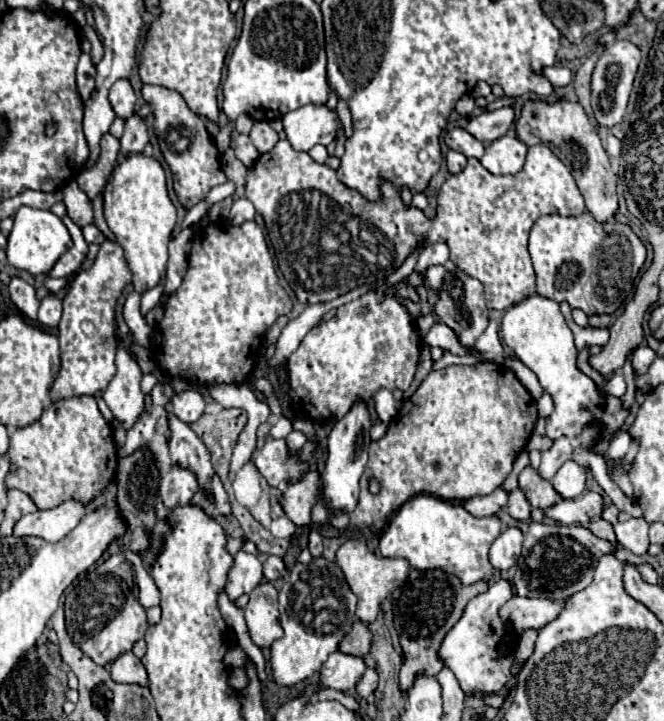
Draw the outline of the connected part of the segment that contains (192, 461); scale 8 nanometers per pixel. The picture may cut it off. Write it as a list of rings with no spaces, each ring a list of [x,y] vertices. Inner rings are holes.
[[[171,402],[165,406],[167,410],[167,422],[171,430],[169,438],[169,454],[171,460],[177,464],[183,464],[185,468],[191,468],[199,480],[199,486],[209,492],[209,478],[213,476],[213,466],[211,466],[211,454],[203,440],[173,414]]]

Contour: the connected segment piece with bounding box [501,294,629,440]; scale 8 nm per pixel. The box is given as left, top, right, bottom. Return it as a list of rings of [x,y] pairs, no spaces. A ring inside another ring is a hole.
[[[533,294],[523,302],[511,306],[503,316],[501,334],[503,334],[503,342],[515,352],[515,356],[529,370],[537,374],[545,392],[553,396],[555,412],[547,418],[547,436],[551,440],[557,440],[561,436],[573,438],[589,422],[599,422],[605,432],[617,432],[621,428],[629,410],[621,408],[619,398],[617,398],[617,410],[615,410],[615,398],[613,396],[607,398],[599,394],[595,382],[577,370],[575,366],[577,348],[573,344],[573,334],[565,324],[565,318],[555,300]]]

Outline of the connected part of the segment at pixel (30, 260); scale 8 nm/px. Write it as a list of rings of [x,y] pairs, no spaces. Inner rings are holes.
[[[21,206],[17,210],[13,230],[7,238],[7,260],[11,266],[27,270],[33,276],[47,274],[53,268],[55,260],[59,260],[59,256],[67,248],[71,248],[71,236],[59,216],[55,216],[49,210],[37,210],[29,206]]]

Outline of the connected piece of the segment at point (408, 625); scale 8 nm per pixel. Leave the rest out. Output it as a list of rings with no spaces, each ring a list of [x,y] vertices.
[[[411,570],[407,580],[393,592],[393,612],[395,612],[395,628],[399,632],[401,648],[405,654],[405,662],[401,666],[401,690],[407,690],[417,672],[427,672],[435,676],[443,668],[443,660],[439,658],[439,648],[445,634],[457,624],[463,614],[463,608],[471,598],[487,590],[487,582],[479,580],[471,586],[463,586],[461,580],[453,574],[445,574],[443,570]]]

